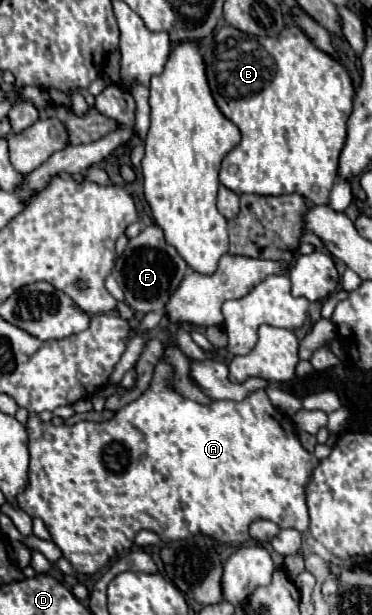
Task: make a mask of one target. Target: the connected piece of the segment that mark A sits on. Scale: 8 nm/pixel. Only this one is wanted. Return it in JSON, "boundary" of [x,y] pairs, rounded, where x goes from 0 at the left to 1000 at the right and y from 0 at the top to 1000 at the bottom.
{"boundary":[[[430,587],[414,600],[414,616],[403,623],[403,629],[392,633],[392,639],[344,655],[339,662],[328,662],[306,681],[280,685],[280,688],[204,688],[204,691],[140,691],[140,688],[118,688],[102,681],[97,672],[75,675],[70,685],[70,701],[75,701],[75,733],[81,733],[81,763],[75,763],[75,792],[65,802],[48,805],[48,824],[65,828],[81,841],[108,841],[118,847],[118,854],[129,857],[140,880],[161,889],[167,902],[188,912],[194,925],[204,932],[220,935],[253,935],[258,928],[269,928],[301,906],[323,902],[328,896],[344,896],[360,883],[360,873],[371,863],[398,860],[414,863],[441,883],[457,880],[484,880],[484,876],[505,876],[522,873],[532,867],[575,873],[586,883],[618,886],[618,889],[640,889],[651,883],[661,883],[672,876],[667,870],[667,857],[672,850],[694,847],[694,844],[726,844],[737,847],[753,860],[796,860],[806,867],[817,867],[828,860],[828,824],[823,824],[823,805],[817,805],[817,792],[839,772],[839,763],[849,759],[855,746],[828,737],[796,704],[796,694],[785,688],[785,681],[774,675],[758,675],[720,649],[710,633],[688,633],[672,642],[651,649],[651,652],[573,652],[565,659],[538,659],[522,655],[511,649],[495,649],[489,642],[478,642],[462,629],[452,629],[452,613],[462,613],[462,597],[441,587]]]}

